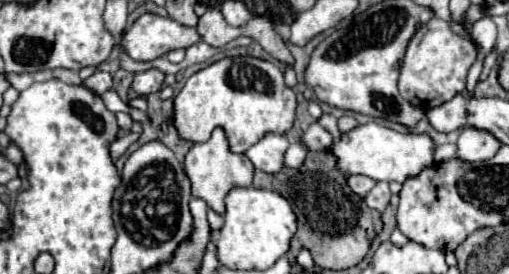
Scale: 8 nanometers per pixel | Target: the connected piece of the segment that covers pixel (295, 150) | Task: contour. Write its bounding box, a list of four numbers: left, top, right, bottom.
[285,144,307,168]

